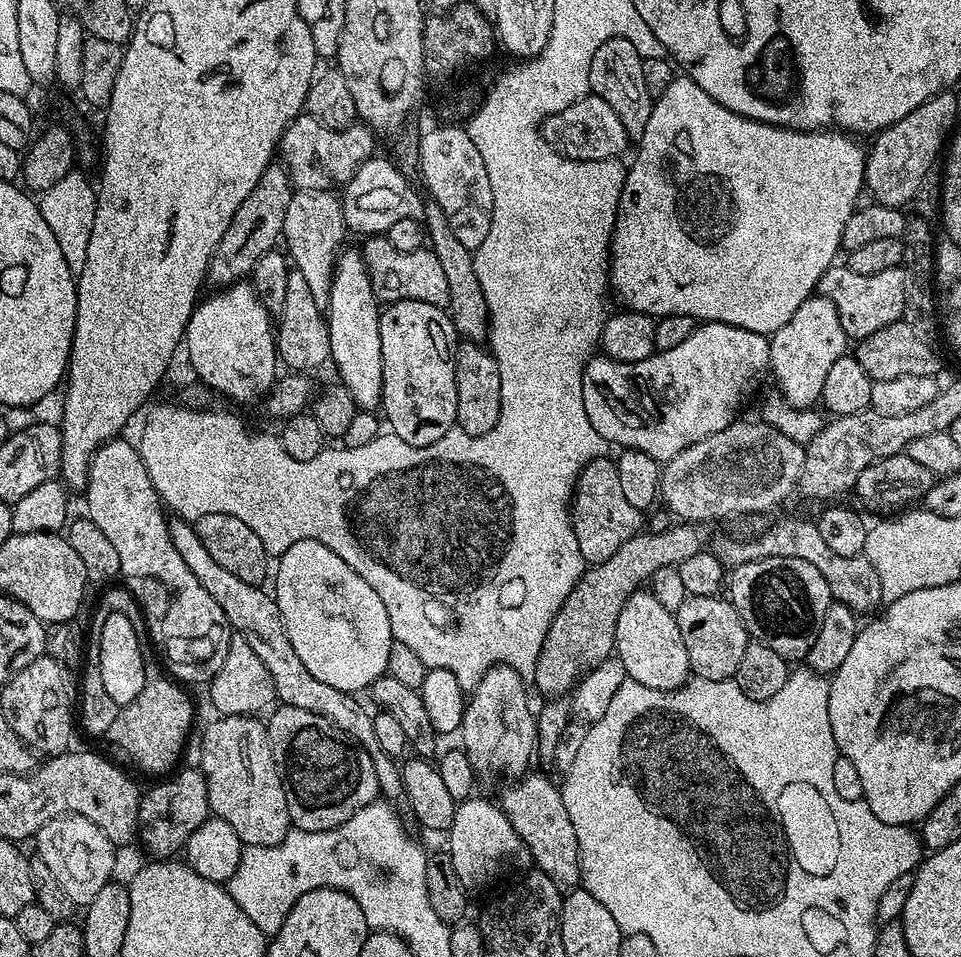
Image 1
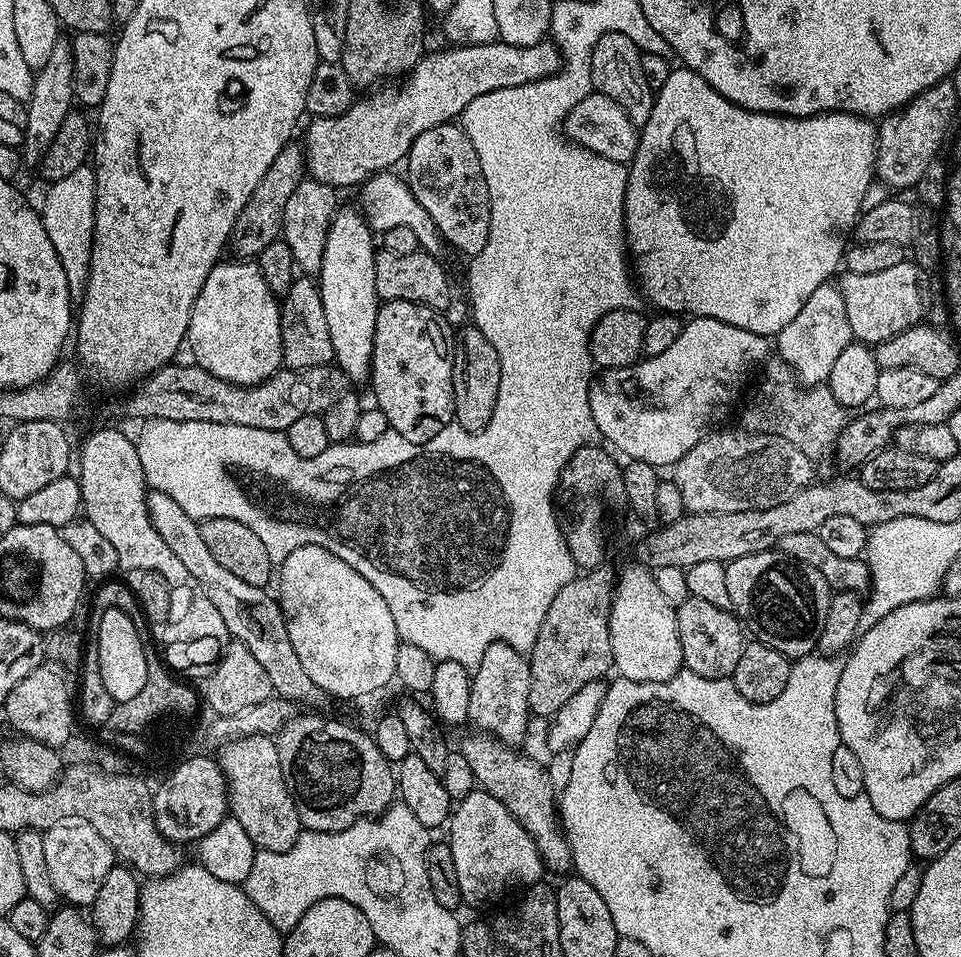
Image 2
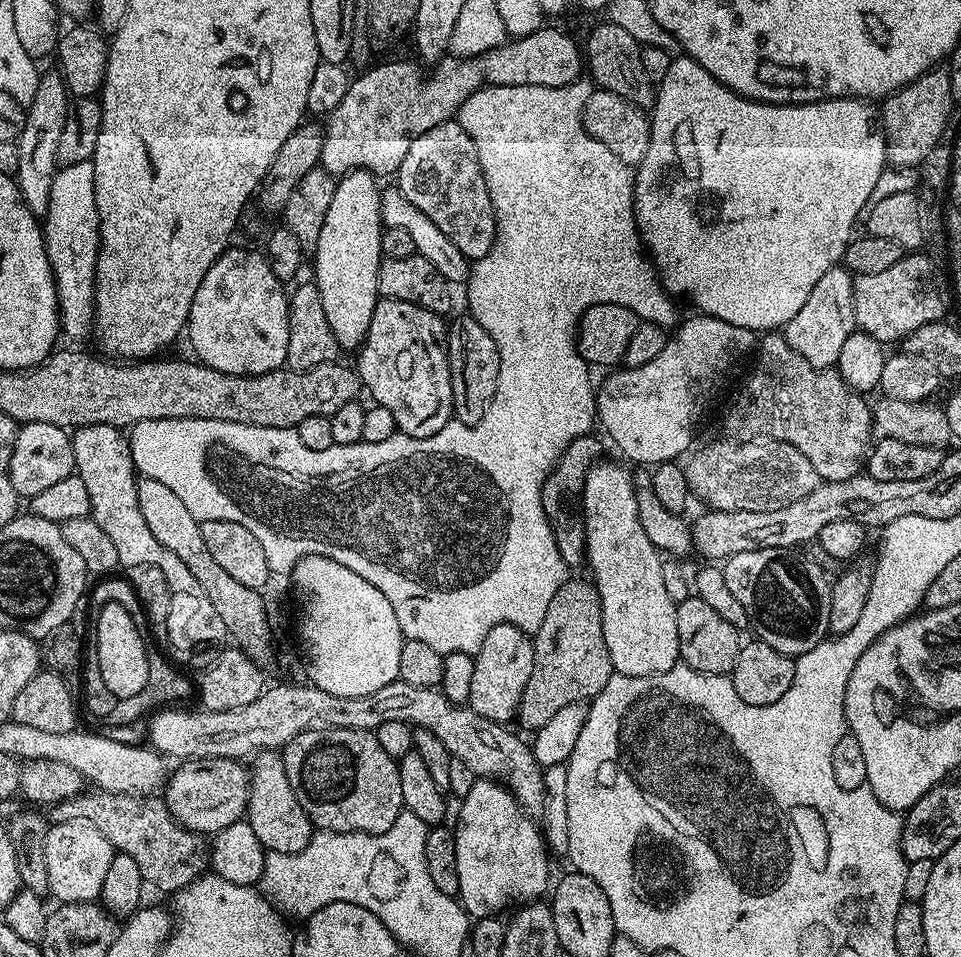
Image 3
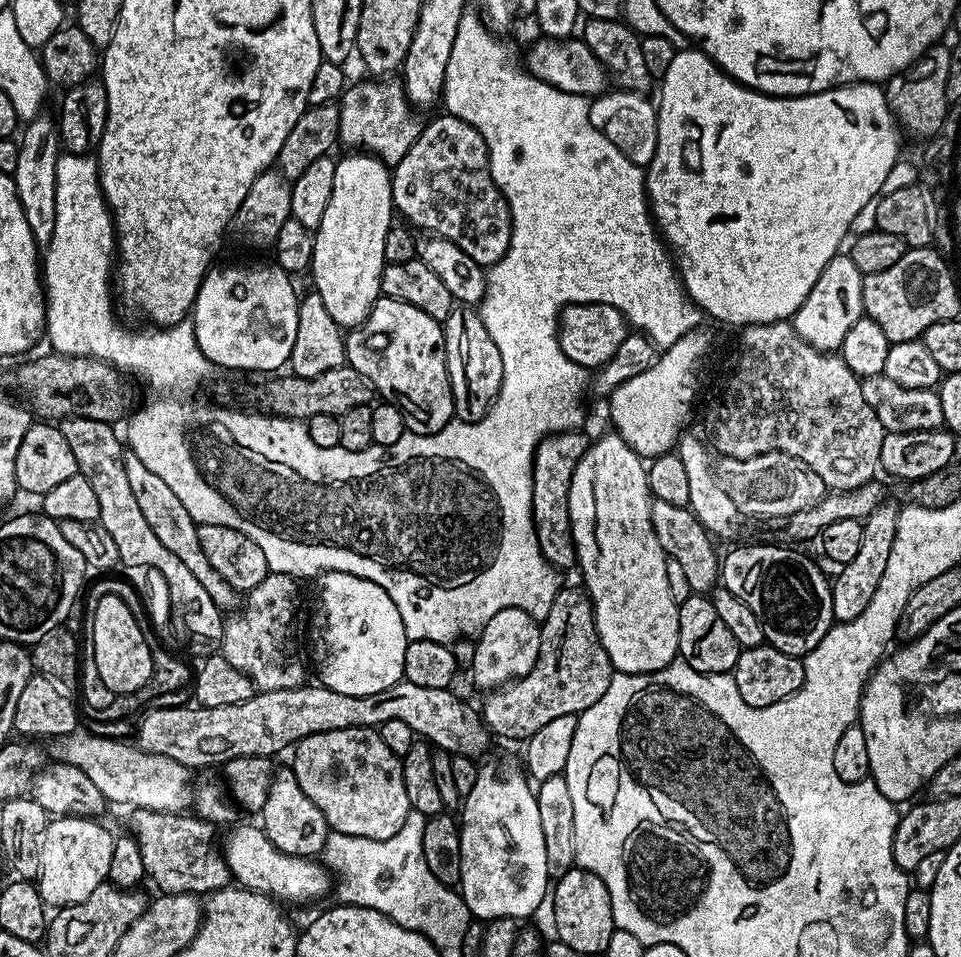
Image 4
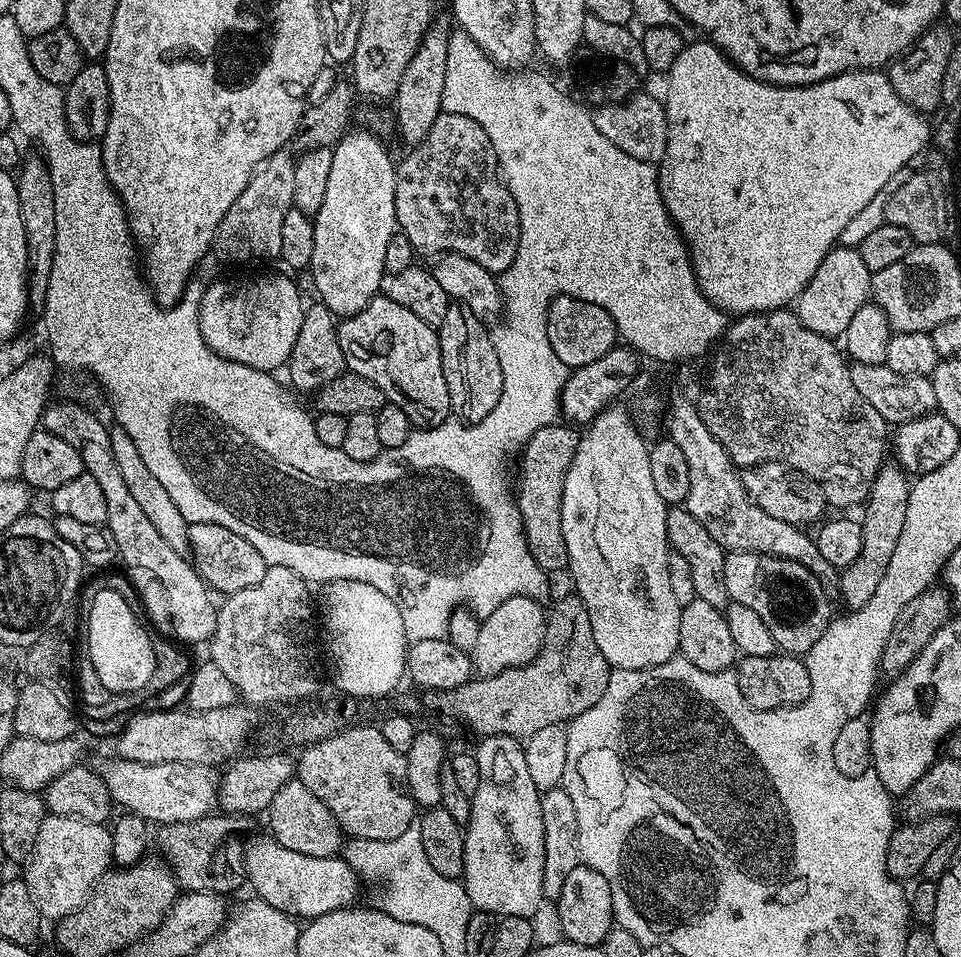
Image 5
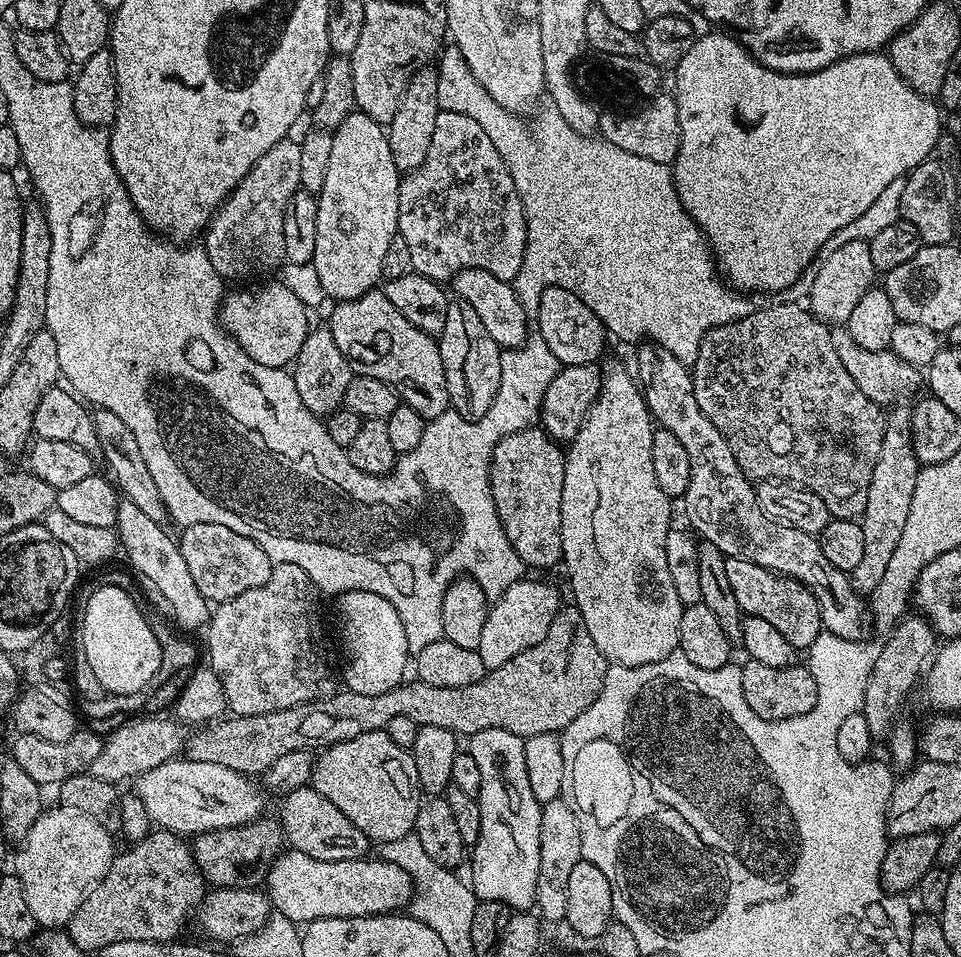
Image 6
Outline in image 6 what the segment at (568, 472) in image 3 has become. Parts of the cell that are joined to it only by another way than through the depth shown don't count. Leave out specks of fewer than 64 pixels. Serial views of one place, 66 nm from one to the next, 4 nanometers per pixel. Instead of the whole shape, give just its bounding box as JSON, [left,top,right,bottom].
[490,427,566,569]

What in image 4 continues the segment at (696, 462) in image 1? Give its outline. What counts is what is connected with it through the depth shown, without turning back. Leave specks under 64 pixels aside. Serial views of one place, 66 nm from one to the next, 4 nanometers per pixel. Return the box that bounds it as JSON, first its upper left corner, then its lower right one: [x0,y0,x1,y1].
[715,452,826,521]

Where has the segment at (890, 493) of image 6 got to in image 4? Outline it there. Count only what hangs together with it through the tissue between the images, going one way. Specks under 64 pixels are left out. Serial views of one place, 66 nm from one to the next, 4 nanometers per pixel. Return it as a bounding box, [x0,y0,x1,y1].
[831,502,900,623]

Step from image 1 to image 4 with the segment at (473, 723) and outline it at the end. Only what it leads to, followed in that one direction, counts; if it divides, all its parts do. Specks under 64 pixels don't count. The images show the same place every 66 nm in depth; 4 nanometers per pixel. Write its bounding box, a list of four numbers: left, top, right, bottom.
[470,608,540,690]

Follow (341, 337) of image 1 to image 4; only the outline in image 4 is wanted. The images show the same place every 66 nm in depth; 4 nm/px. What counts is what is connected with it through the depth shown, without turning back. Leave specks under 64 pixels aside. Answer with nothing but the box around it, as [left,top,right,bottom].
[310,150,394,330]

